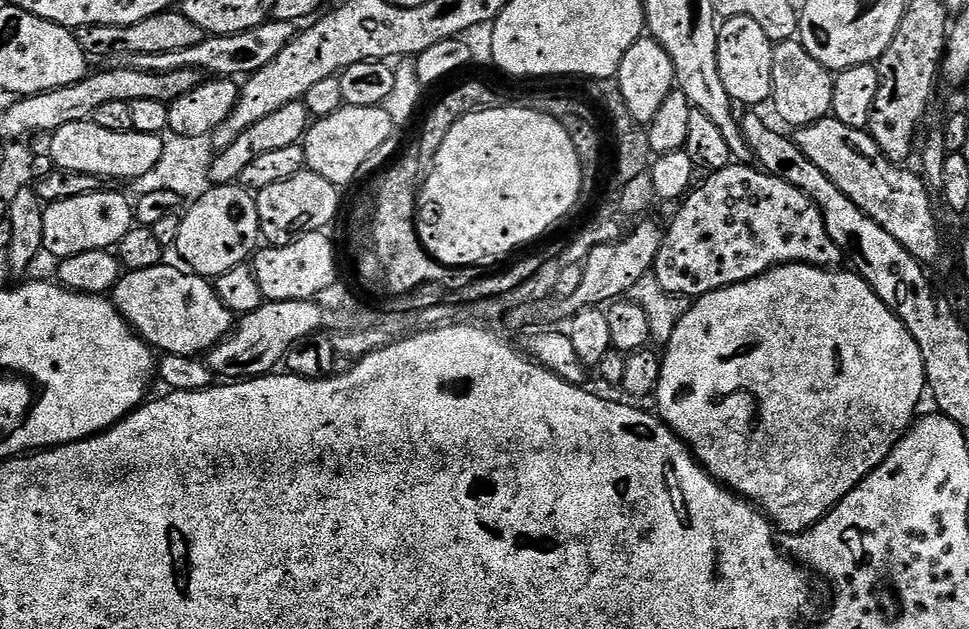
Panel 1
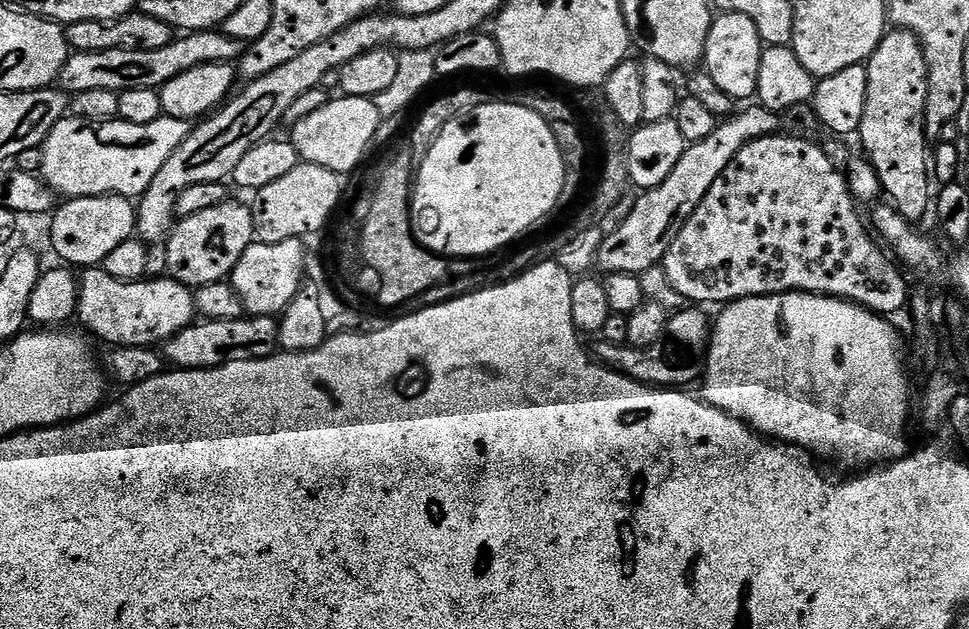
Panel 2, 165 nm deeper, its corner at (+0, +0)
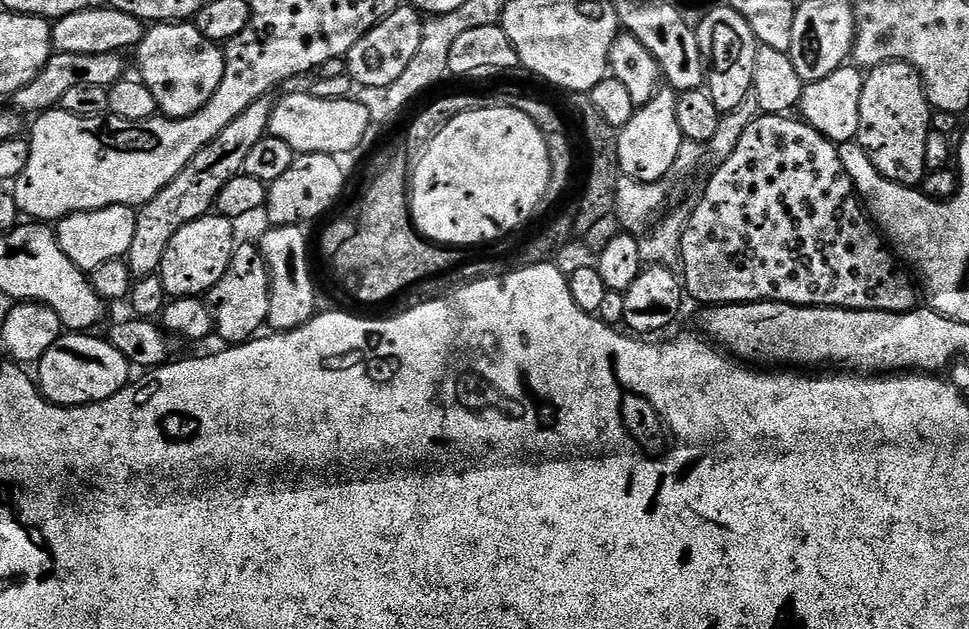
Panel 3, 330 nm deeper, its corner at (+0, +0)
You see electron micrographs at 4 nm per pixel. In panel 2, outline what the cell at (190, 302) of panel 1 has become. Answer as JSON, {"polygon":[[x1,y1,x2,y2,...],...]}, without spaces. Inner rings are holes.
{"polygon":[[93,266,83,269,76,316,98,339,111,346,142,348,168,339,178,329,193,323,198,313,193,289,177,280,145,278,122,282,118,278,110,278,104,267]]}

